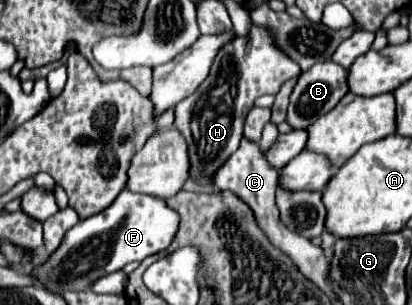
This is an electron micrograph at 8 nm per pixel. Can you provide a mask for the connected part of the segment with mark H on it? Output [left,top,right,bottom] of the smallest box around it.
[175,23,299,185]

